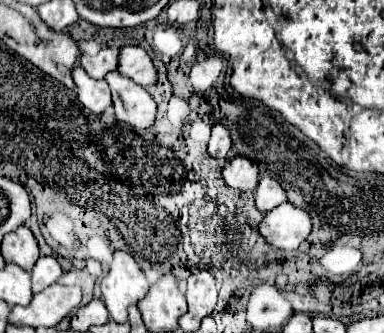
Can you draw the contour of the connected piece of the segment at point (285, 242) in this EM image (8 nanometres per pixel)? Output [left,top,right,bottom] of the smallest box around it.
[258,203,312,251]

